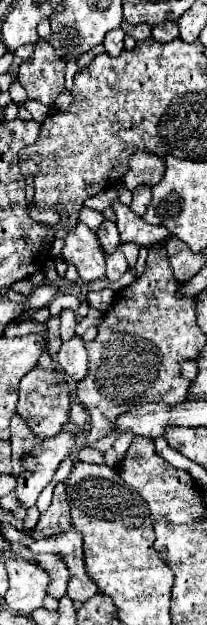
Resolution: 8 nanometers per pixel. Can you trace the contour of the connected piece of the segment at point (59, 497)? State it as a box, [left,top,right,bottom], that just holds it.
[32,483,70,539]

